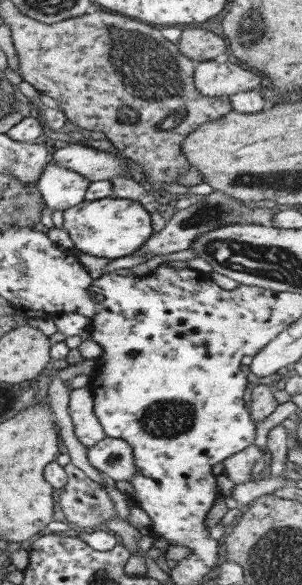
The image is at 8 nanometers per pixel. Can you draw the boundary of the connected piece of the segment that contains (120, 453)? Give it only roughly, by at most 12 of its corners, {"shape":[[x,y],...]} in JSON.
{"shape":[[104,437],[87,449],[92,467],[115,482],[137,472],[133,447]]}

